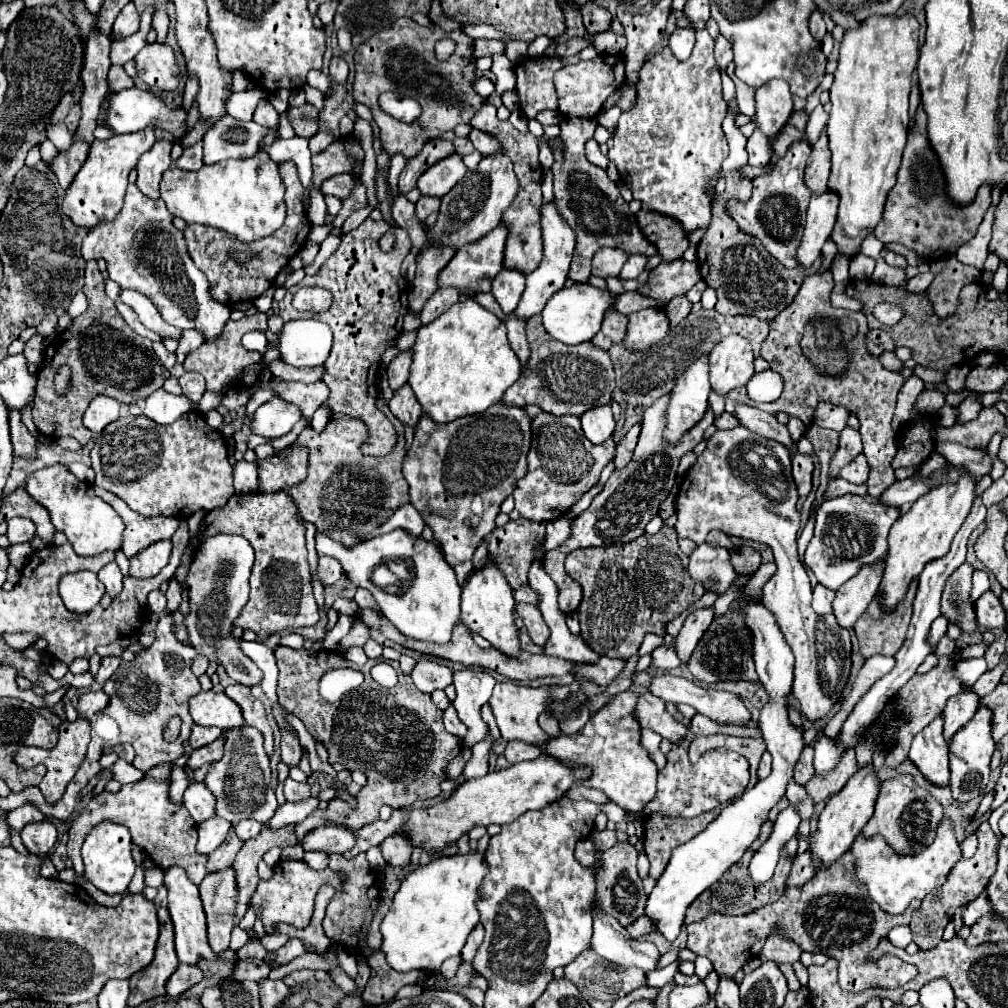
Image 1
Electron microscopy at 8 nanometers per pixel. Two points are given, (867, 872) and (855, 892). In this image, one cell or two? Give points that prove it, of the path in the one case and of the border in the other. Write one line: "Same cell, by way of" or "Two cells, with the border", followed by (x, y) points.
Two cells, with the border (851, 851), (857, 860), (857, 863), (855, 863), (855, 875), (857, 875), (858, 880), (865, 884), (871, 899), (884, 912), (889, 913)

